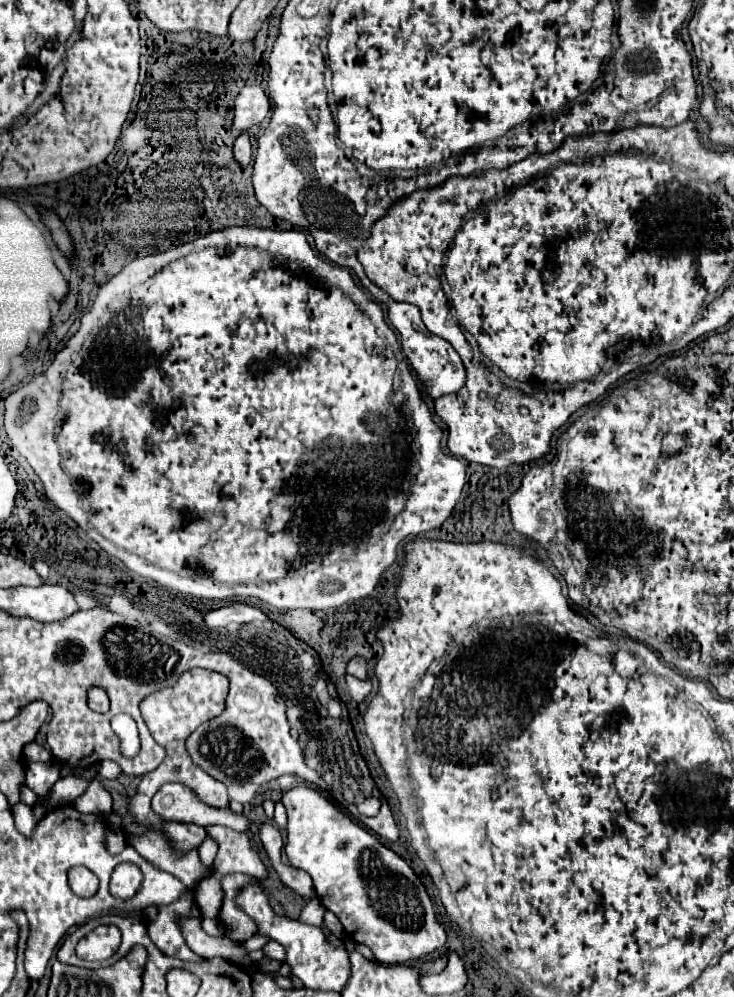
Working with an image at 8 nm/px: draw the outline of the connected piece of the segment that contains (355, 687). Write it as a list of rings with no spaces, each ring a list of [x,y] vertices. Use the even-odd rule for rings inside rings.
[[[347,674],[345,676],[345,682],[347,682],[349,696],[353,700],[357,700],[357,702],[363,702],[369,696],[369,692],[371,692],[371,682],[367,682],[367,680],[359,680],[359,678]]]

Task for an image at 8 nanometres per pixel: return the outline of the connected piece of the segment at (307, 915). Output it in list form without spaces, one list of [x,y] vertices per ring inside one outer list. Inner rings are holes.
[[[311,898],[307,902],[307,906],[303,908],[299,920],[305,922],[305,924],[311,924],[311,926],[321,926],[323,924],[323,914],[325,914],[325,908],[319,904],[317,898]]]

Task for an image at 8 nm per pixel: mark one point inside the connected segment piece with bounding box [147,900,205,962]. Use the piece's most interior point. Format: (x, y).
(164, 932)

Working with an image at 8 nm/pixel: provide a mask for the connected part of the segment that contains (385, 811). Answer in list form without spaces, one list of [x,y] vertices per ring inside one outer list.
[[[383,800],[381,804],[381,810],[377,816],[373,818],[365,818],[361,816],[361,824],[365,824],[365,827],[369,830],[373,830],[377,836],[381,836],[383,840],[387,842],[395,842],[399,838],[399,830],[395,826],[395,820],[393,820],[393,814],[389,810],[389,804]]]

